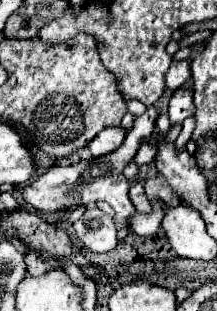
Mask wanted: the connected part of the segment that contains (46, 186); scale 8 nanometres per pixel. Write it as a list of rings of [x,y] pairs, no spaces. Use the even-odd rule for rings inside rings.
[[[149,106],[143,114],[135,116],[131,130],[127,132],[123,144],[115,152],[99,158],[91,158],[91,160],[79,160],[77,164],[69,164],[69,166],[55,164],[47,172],[43,172],[35,182],[21,188],[21,198],[25,200],[25,204],[29,204],[33,210],[41,214],[53,214],[59,210],[73,210],[77,206],[95,206],[97,202],[107,202],[115,210],[115,222],[119,226],[127,226],[127,218],[135,212],[135,208],[127,196],[129,184],[123,176],[123,170],[135,158],[139,146],[147,138],[151,138],[157,116],[159,116],[159,110],[155,106]]]

